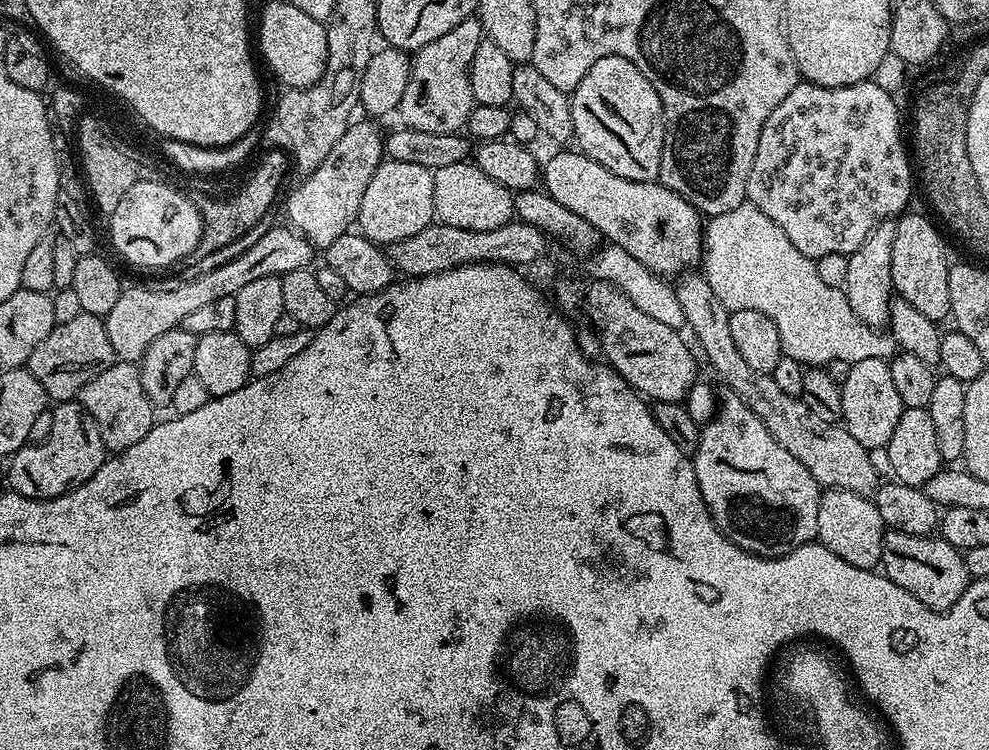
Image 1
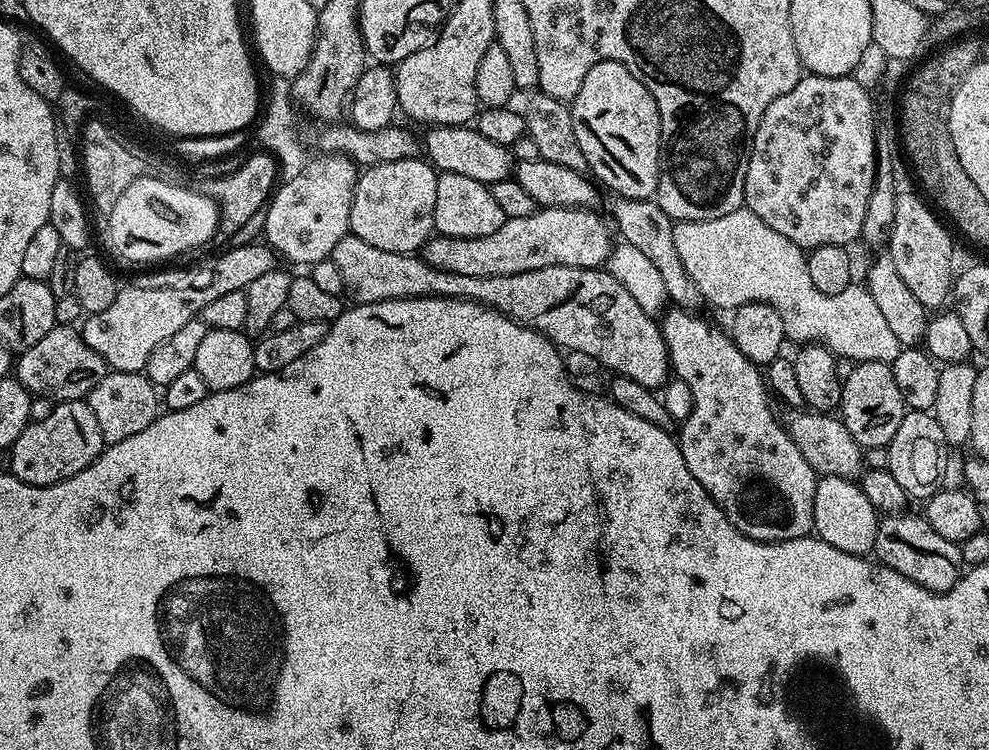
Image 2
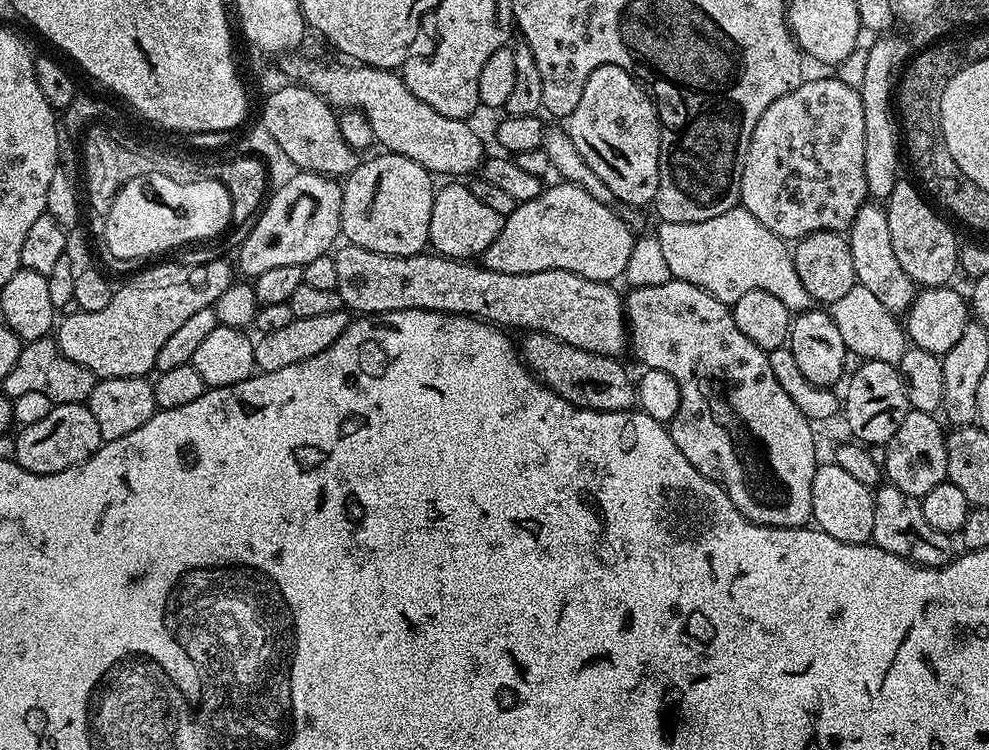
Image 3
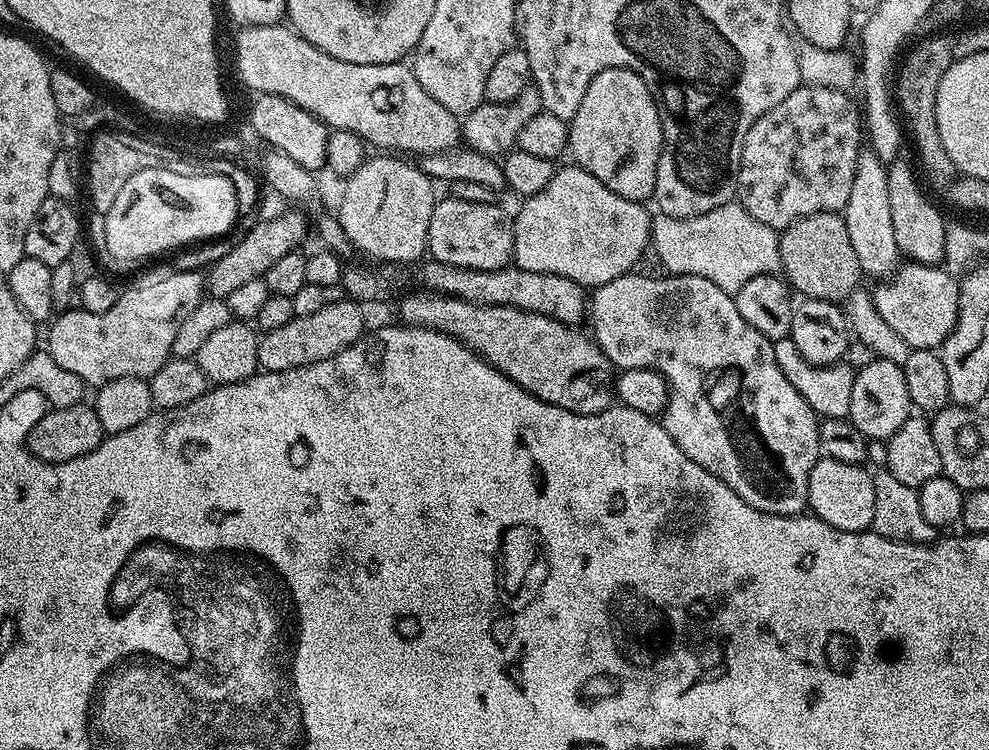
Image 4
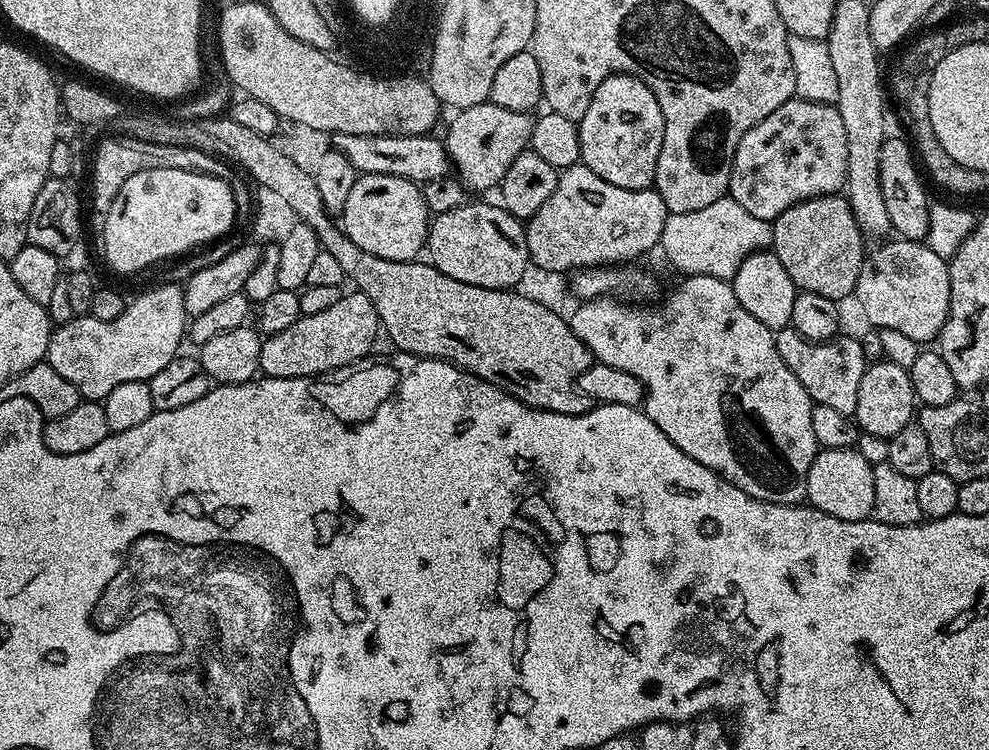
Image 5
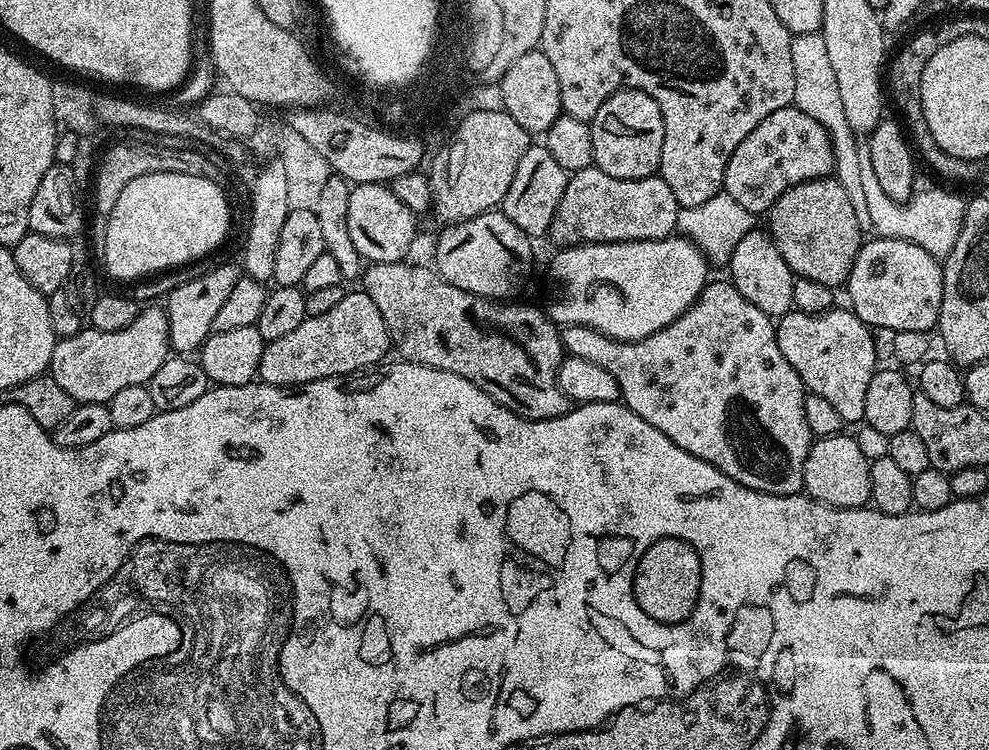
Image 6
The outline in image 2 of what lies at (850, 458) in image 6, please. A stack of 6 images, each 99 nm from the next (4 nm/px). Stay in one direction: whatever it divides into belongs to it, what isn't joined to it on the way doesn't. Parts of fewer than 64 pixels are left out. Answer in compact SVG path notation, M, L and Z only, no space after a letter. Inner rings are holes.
M820 476L817 479L812 526L819 539L843 552L863 556L876 547L877 523L877 510L870 498L866 498L863 487L856 480L837 476Z

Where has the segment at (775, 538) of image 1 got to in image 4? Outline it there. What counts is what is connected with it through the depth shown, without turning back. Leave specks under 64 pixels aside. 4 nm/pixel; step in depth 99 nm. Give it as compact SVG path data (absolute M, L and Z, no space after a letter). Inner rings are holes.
M640 270L627 272L622 278L614 278L614 282L606 282L602 286L591 289L590 303L587 305L586 312L592 316L592 329L590 335L595 340L597 346L606 354L606 358L617 369L626 368L652 368L668 384L668 404L664 408L662 423L664 429L674 438L678 450L690 458L690 462L698 462L702 470L714 474L742 502L754 506L760 512L766 514L778 514L779 516L799 516L808 508L808 487L810 486L810 470L814 470L816 461L821 459L820 451L820 420L816 412L810 410L806 398L790 386L790 382L782 375L782 370L778 370L778 362L774 362L774 343L767 340L742 314L738 314L733 293L722 290L722 286L714 286L710 278L698 278L697 276L673 276L671 274L659 274L660 276L643 276Z

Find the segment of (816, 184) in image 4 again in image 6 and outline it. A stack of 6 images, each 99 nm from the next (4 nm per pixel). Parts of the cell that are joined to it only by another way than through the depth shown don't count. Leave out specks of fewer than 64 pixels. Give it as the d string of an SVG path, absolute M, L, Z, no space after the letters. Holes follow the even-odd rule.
M789 106L774 110L770 118L762 118L762 122L738 142L738 150L734 150L730 162L726 162L722 190L745 210L764 214L782 194L786 194L786 190L790 190L790 186L823 180L831 177L833 172L832 139L828 131L822 122L814 122L810 114L802 114L802 110Z

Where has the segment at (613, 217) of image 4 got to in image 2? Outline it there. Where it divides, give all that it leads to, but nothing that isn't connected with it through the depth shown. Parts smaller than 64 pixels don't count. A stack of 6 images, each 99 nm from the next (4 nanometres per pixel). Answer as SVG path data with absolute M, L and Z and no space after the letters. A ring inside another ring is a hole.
M541 207L535 212L531 212L526 218L514 218L513 220L505 220L502 226L498 226L498 230L494 230L494 234L486 234L482 238L450 238L439 234L433 235L432 239L424 245L422 249L422 258L430 265L438 270L446 270L450 274L466 274L470 278L498 278L506 274L522 274L526 270L542 270L546 266L578 266L579 268L598 268L607 265L609 256L612 255L614 247L614 239L608 233L608 228L604 225L604 220L600 216L595 216L595 211L586 208L546 208Z

